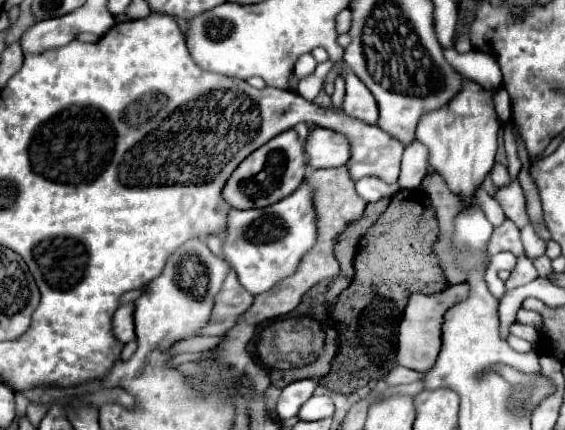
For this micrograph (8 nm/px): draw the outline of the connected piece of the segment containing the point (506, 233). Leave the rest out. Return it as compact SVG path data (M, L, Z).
M505 220L499 228L493 230L491 242L488 243L488 266L492 257L500 252L500 250L509 250L515 256L525 252L523 244L521 244L521 238L519 238L519 230L517 230L517 226L511 220Z

